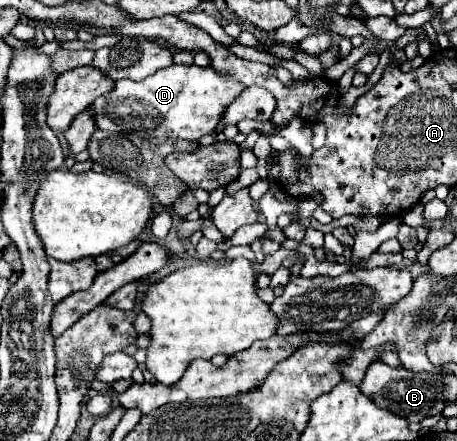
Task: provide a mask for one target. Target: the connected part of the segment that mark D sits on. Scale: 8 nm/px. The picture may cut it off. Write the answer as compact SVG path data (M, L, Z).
M171 65L167 69L157 71L155 75L145 77L143 81L131 81L121 79L115 83L115 89L97 97L93 105L89 107L95 115L97 127L113 133L125 133L125 135L137 135L143 139L189 139L199 141L205 135L217 133L217 127L227 111L227 107L241 95L245 85L237 79L231 79L229 75L217 73L213 67L197 67L197 65Z

